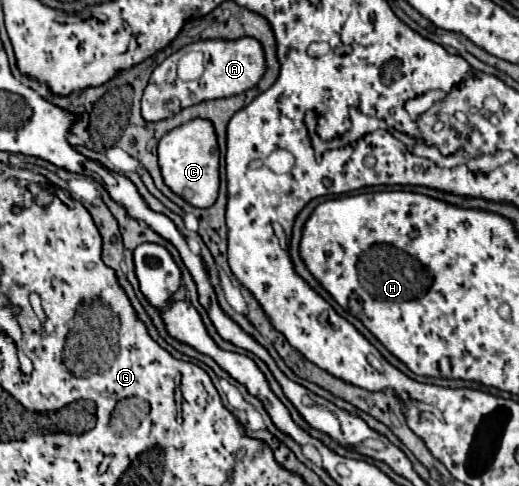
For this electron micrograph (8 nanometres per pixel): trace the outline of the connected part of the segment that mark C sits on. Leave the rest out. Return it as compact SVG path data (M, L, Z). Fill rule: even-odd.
M196 118L190 120L168 134L158 142L158 166L166 186L184 198L190 206L210 208L218 198L220 174L218 174L218 144L212 122Z

